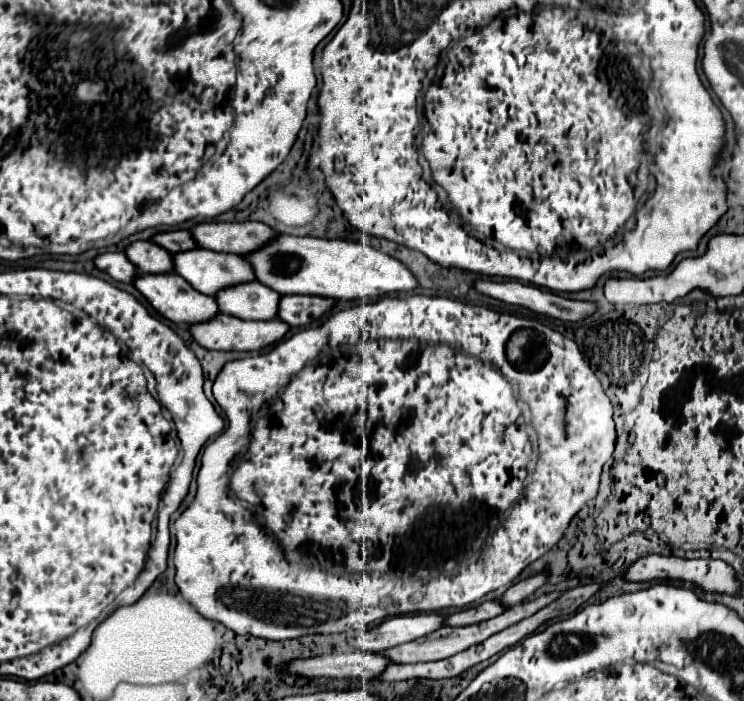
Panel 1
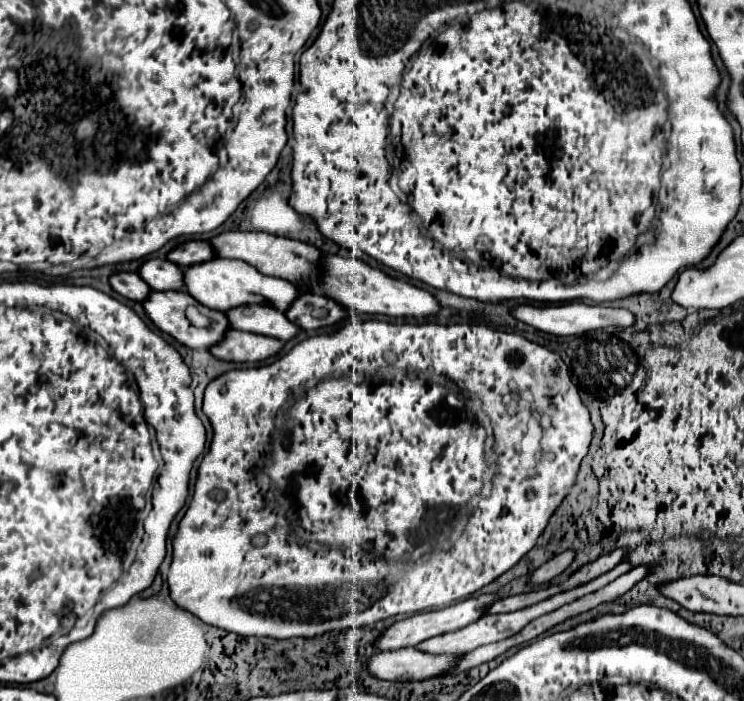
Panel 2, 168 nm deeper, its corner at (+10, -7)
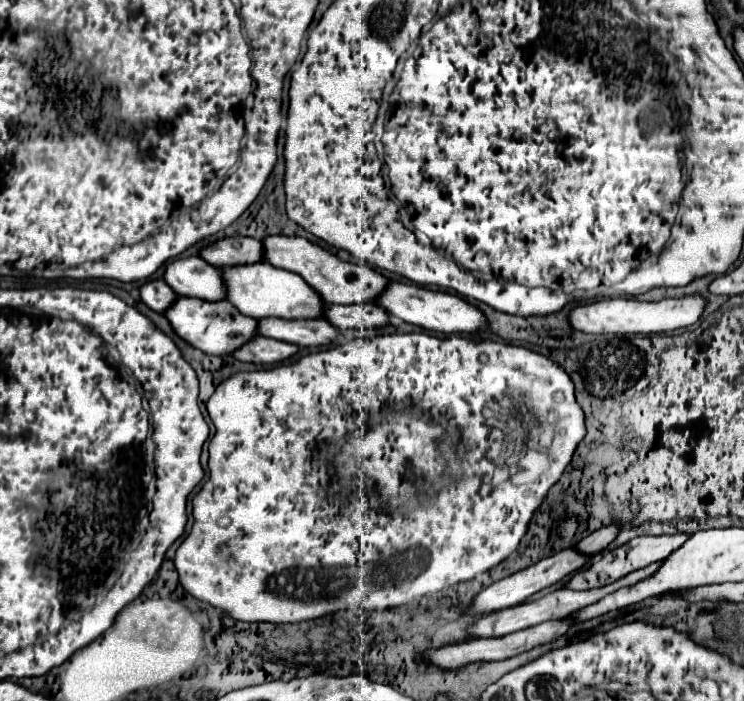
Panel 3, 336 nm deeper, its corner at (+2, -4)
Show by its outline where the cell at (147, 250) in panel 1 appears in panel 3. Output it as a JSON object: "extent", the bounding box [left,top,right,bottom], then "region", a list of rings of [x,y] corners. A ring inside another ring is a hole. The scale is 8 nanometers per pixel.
{"extent":[163,255,225,301],"region":[[[197,255],[175,259],[173,263],[169,263],[163,279],[179,297],[199,297],[209,301],[225,297],[221,269],[211,267]]]}

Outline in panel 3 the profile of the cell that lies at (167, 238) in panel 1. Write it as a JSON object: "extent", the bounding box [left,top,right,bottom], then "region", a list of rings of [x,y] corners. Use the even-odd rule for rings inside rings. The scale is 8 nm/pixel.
{"extent":[199,237,263,267],"region":[[[225,237],[217,239],[211,245],[199,251],[199,257],[205,259],[213,267],[231,267],[231,265],[247,265],[261,261],[263,247],[261,241],[251,237]]]}

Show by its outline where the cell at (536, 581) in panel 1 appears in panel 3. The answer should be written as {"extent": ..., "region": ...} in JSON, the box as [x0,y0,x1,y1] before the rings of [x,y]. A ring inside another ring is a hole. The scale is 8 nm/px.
{"extent":[575,525,619,557],"region":[[[617,525],[601,527],[601,529],[597,529],[595,533],[591,533],[589,537],[581,539],[581,541],[575,545],[575,549],[577,549],[577,553],[581,553],[581,555],[595,557],[595,555],[599,555],[599,553],[617,537],[617,531],[619,531]]]}

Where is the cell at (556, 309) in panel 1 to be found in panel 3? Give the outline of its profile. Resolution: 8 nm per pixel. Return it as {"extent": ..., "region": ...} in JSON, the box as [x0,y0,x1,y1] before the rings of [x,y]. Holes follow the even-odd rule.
{"extent":[569,295,705,333],"region":[[[699,295],[683,299],[661,299],[657,303],[643,303],[635,299],[601,299],[591,305],[579,305],[569,311],[569,327],[581,333],[663,333],[693,325],[705,307]]]}

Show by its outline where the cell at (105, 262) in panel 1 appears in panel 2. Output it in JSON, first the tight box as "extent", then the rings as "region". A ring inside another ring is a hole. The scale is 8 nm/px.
{"extent":[111,272,151,302],"region":[[[119,272],[111,276],[111,286],[115,292],[119,292],[121,296],[133,300],[133,302],[143,302],[151,288],[149,284],[135,272]]]}

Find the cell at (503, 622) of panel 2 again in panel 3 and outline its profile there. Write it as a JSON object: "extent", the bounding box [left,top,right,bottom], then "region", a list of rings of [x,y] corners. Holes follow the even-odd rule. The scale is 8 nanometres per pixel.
{"extent":[467,563,659,639],"region":[[[651,563],[651,565],[643,567],[643,569],[637,569],[637,571],[629,573],[629,575],[625,575],[623,579],[617,579],[615,583],[609,583],[609,585],[599,587],[599,589],[589,589],[589,591],[559,589],[559,591],[553,591],[553,593],[549,593],[549,595],[545,595],[545,597],[541,597],[541,599],[535,599],[535,601],[531,601],[531,603],[521,603],[521,605],[515,605],[515,607],[509,607],[509,609],[501,609],[501,611],[497,611],[497,613],[489,613],[489,615],[477,619],[477,621],[471,625],[469,631],[467,631],[467,635],[469,635],[469,637],[477,637],[477,639],[481,639],[481,637],[503,637],[503,635],[509,635],[509,633],[515,633],[515,631],[521,631],[521,629],[527,629],[527,627],[535,627],[535,625],[545,623],[545,621],[563,619],[563,617],[571,615],[573,611],[577,611],[577,609],[581,609],[581,607],[587,607],[587,605],[591,605],[591,603],[597,603],[597,601],[603,599],[607,593],[613,593],[613,591],[617,591],[617,589],[621,589],[621,587],[625,587],[625,585],[633,585],[633,583],[637,583],[637,581],[649,577],[653,571],[657,571],[657,565],[659,565],[659,563]]]}

